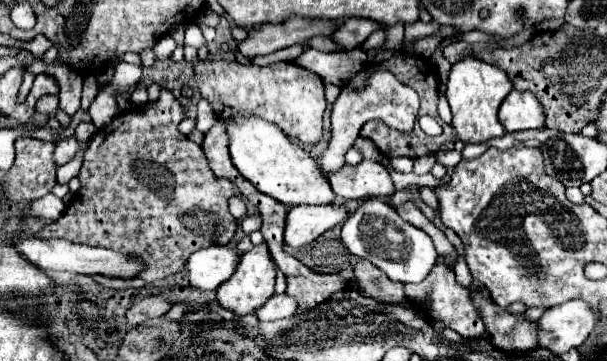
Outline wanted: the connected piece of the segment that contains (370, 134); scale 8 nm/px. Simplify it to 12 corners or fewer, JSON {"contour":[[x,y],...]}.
{"contour":[[370,120],[360,136],[370,138],[386,158],[418,158],[436,152],[452,136],[442,124],[440,138],[420,126],[398,132]]}

